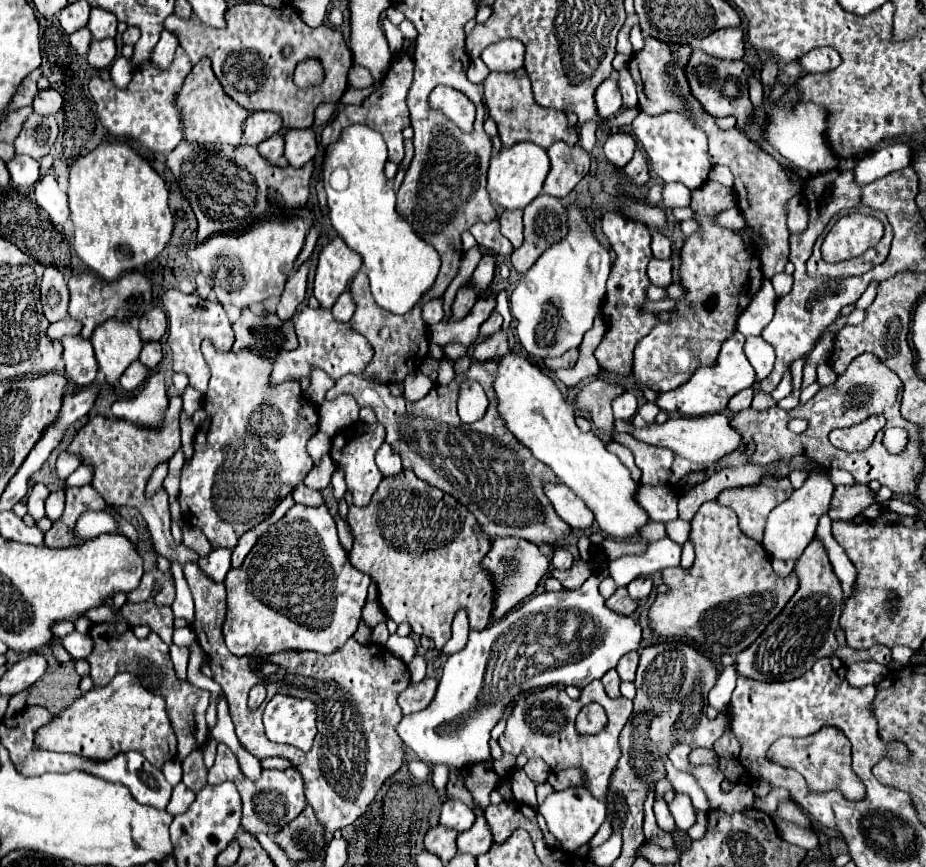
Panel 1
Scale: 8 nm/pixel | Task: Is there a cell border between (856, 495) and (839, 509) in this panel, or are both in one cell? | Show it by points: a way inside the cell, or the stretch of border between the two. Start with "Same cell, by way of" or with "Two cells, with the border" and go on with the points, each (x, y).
Same cell, by way of (847, 504)

